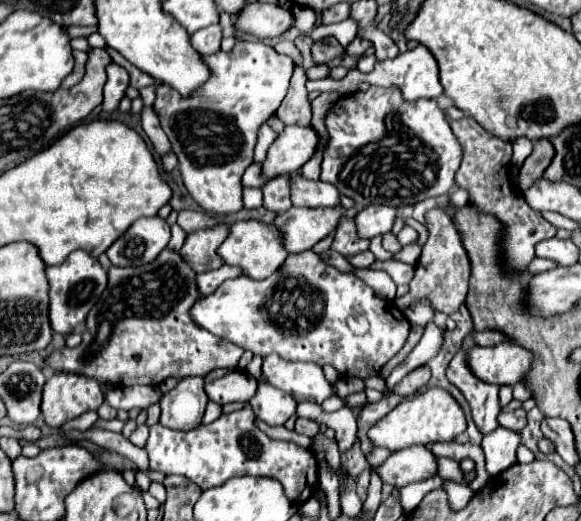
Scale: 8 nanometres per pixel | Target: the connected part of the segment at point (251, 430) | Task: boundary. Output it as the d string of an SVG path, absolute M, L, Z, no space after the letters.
M245 405L239 411L233 411L229 415L221 415L219 419L215 419L209 425L191 429L191 431L175 431L169 427L163 427L161 423L149 427L149 437L147 445L145 445L147 453L149 453L149 467L153 471L159 471L163 475L183 475L187 479L191 479L193 483L197 483L201 489L211 489L211 487L219 487L221 483L225 483L231 477L243 477L243 475L255 475L255 477L275 477L277 481L281 481L285 495L293 501L293 503L303 503L307 501L315 489L317 489L317 459L311 453L311 449L299 447L291 441L273 441L269 439L257 425L255 425L255 415L251 411L249 405Z

